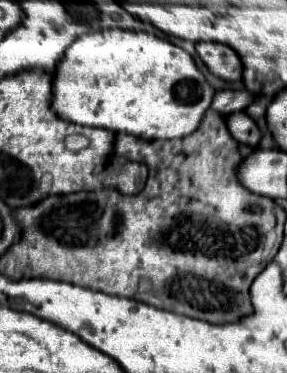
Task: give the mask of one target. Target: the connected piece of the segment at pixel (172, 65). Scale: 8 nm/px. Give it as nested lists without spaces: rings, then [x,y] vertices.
[[[105,29],[81,35],[67,49],[53,79],[53,109],[59,117],[87,125],[101,127],[115,133],[129,133],[143,139],[179,139],[191,135],[211,107],[215,89],[197,69],[191,55],[147,31]]]

